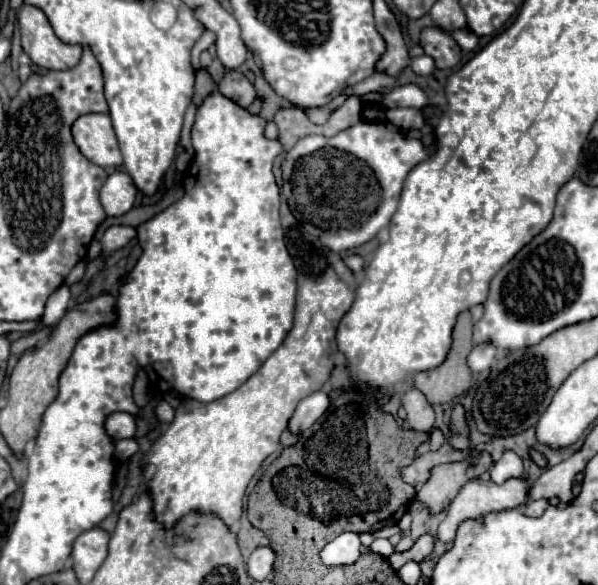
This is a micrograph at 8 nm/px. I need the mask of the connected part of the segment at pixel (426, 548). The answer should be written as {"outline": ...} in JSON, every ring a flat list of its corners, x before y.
{"outline":[[425,534,425,536,421,536,415,544,413,544,413,548,409,550,409,552,403,552,401,554,401,560,405,560,405,562,409,562,409,560,415,560,415,562,421,562,423,558,427,558,431,552,433,552,433,536,429,536,429,534]]}

